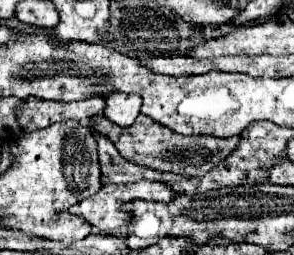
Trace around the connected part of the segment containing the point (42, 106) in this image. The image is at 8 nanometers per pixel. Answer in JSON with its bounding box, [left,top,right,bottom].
[16,97,106,131]

